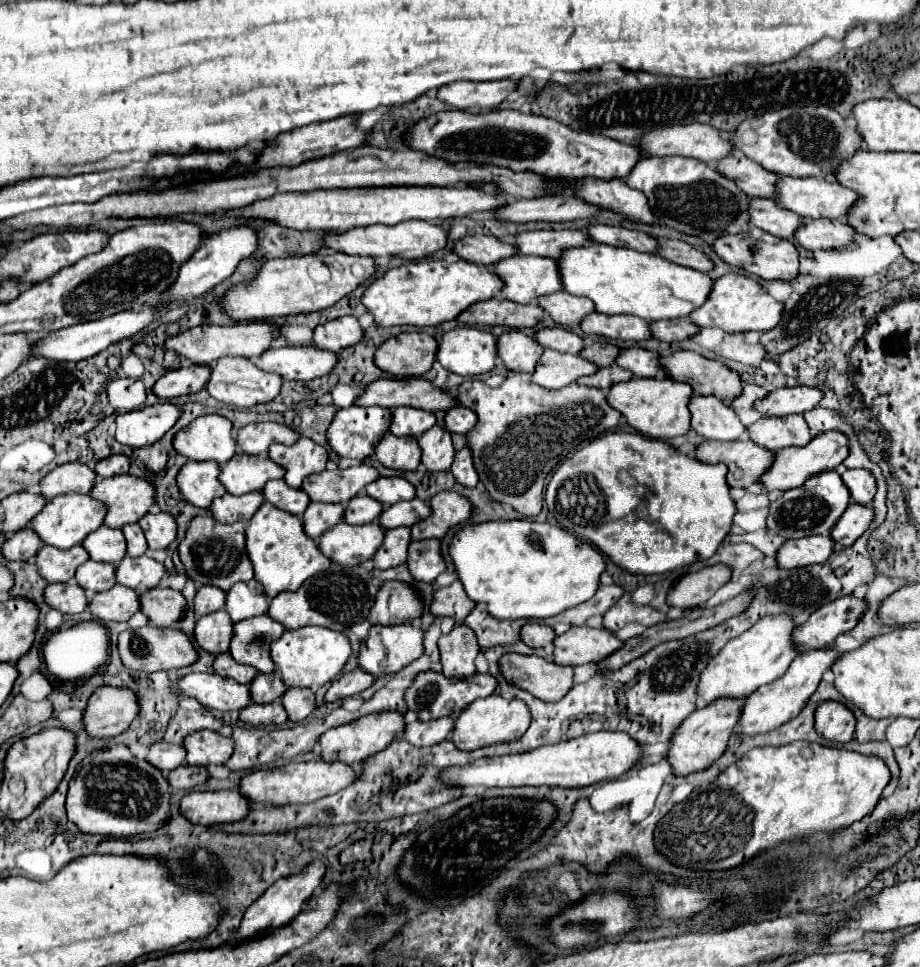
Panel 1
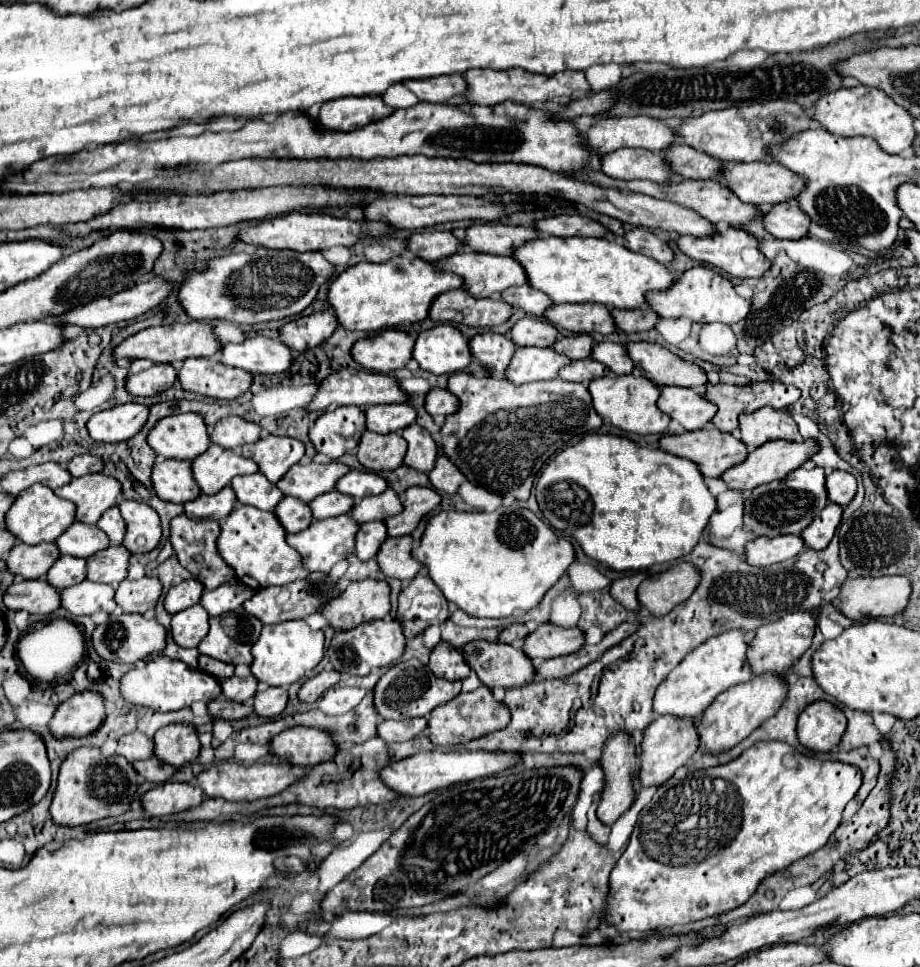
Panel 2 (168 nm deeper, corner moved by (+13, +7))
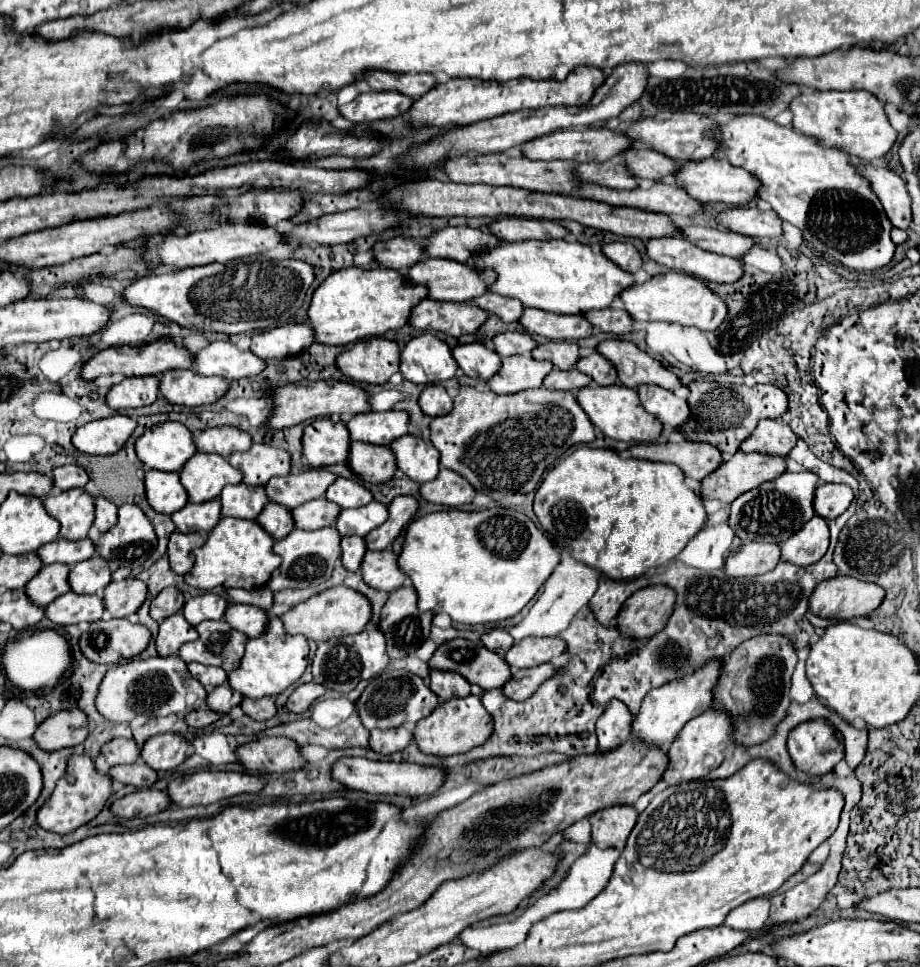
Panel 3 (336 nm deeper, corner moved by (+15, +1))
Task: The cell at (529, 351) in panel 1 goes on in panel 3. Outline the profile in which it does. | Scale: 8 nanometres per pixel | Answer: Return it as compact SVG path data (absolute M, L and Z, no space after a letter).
M473 342L473 344L461 344L453 348L453 358L457 360L459 368L479 380L493 378L501 368L501 356L497 356L495 350L487 348L485 344Z

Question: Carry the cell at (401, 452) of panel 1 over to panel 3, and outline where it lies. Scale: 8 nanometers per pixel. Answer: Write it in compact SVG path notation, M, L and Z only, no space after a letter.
M351 442L347 462L355 474L373 484L389 482L397 470L395 454L391 448L367 442Z

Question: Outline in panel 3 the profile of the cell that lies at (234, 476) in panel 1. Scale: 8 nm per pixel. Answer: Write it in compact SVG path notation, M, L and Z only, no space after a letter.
M197 452L179 472L181 484L187 490L189 502L213 500L227 484L241 484L241 470L233 468L227 458L219 454Z

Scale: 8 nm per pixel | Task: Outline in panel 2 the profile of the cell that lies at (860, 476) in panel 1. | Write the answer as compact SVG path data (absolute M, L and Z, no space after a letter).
M833 470L827 474L825 488L827 488L827 498L845 508L857 494L857 480L849 472Z

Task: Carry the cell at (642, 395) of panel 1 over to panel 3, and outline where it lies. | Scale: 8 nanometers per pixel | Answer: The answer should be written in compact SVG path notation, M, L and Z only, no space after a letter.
M589 384L577 392L577 402L579 406L587 412L589 420L603 430L613 440L623 440L623 442L655 442L661 434L661 422L649 414L641 402L635 390L627 386L599 386L599 384Z

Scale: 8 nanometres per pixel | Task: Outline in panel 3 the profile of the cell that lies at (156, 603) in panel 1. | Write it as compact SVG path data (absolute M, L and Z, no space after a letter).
M137 578L111 582L105 588L105 610L113 618L127 618L135 614L147 598L147 586Z

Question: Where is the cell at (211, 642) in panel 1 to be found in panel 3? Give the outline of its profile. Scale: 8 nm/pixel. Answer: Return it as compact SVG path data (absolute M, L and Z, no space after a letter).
M173 614L169 618L165 618L159 624L159 634L157 634L157 652L159 656L179 656L179 648L187 642L197 640L197 630L195 626L191 626L183 614Z

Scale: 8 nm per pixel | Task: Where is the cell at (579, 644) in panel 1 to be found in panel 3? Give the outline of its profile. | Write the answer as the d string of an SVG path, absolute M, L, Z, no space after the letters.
M523 638L519 644L511 646L505 660L511 668L533 668L545 664L567 650L567 642L561 638Z

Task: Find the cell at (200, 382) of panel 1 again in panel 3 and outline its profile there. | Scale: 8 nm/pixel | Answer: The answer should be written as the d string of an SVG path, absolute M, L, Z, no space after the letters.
M137 376L125 378L115 384L107 394L107 404L115 410L119 408L137 408L153 404L159 396L159 378L157 376Z

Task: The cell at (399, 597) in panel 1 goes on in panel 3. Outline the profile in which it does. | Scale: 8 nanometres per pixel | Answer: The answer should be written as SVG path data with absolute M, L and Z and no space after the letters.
M335 586L335 588L329 588L329 590L309 598L307 602L293 606L293 610L283 614L281 620L285 624L287 634L303 634L309 640L323 642L323 640L361 632L367 626L367 622L371 620L371 602L357 590L351 590L345 586Z

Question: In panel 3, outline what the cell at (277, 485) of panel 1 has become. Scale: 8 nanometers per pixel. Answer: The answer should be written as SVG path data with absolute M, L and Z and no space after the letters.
M235 484L225 486L221 492L223 502L223 516L235 516L235 518L251 518L255 520L269 498L265 496L265 486L247 486L247 484Z

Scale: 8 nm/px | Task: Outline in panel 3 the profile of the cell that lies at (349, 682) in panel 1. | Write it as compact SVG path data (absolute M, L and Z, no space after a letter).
M309 682L309 684L301 684L287 700L287 708L289 712L295 712L295 714L305 714L309 710L309 706L321 698L325 694L325 686L317 684L317 682Z

